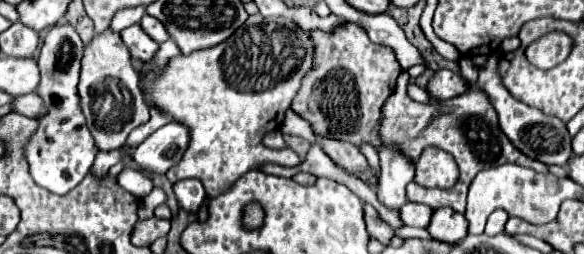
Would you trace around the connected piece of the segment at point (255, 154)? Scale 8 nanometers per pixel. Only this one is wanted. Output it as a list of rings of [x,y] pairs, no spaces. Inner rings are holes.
[[[250,16],[226,42],[178,56],[162,70],[162,74],[146,76],[144,94],[174,120],[190,128],[190,144],[180,164],[166,172],[170,182],[182,178],[198,178],[210,198],[226,192],[238,176],[264,162],[280,166],[302,164],[294,150],[270,150],[262,144],[262,136],[276,130],[294,96],[302,86],[302,76],[312,68],[314,42],[310,34],[286,16],[264,18]],[[232,48],[232,52],[230,52]],[[274,70],[274,78],[272,78]]]

